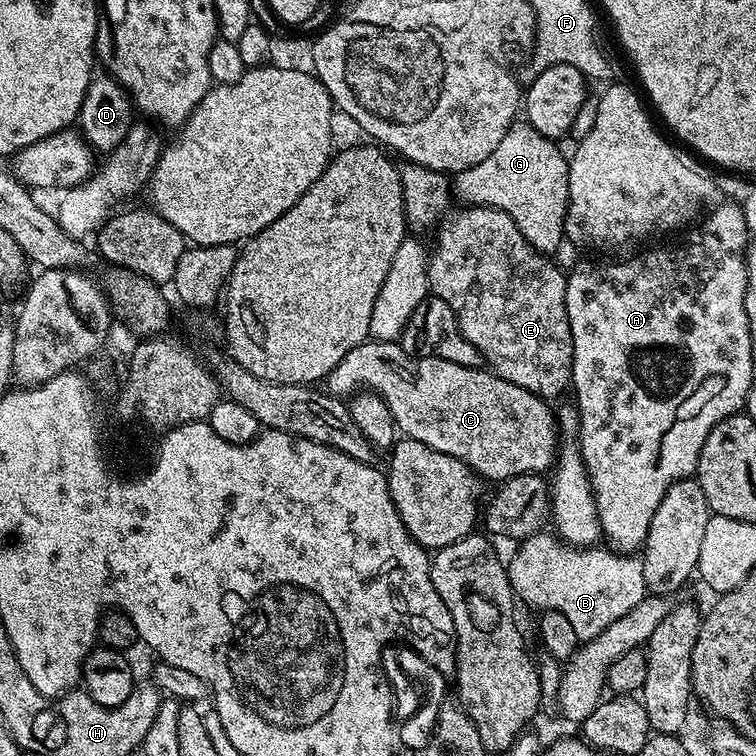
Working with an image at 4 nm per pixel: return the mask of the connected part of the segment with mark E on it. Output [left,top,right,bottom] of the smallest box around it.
[428,206,574,398]

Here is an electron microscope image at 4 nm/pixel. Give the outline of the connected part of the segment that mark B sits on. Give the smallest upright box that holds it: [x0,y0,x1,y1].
[507,530,648,641]

